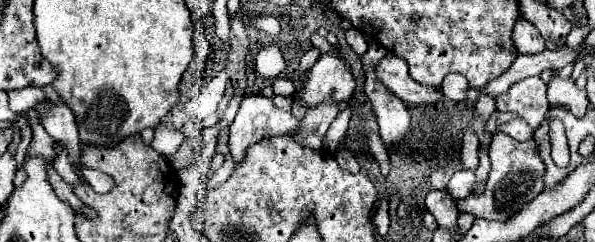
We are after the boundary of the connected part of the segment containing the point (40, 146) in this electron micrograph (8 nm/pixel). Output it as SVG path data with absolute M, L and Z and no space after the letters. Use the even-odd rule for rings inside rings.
M28 110L28 112L24 112L22 116L28 118L30 128L32 128L32 136L34 136L34 140L32 140L32 150L36 150L36 152L42 154L46 160L50 160L50 158L52 158L52 144L54 144L54 140L46 134L46 130L44 130L44 126L38 122L34 110Z

